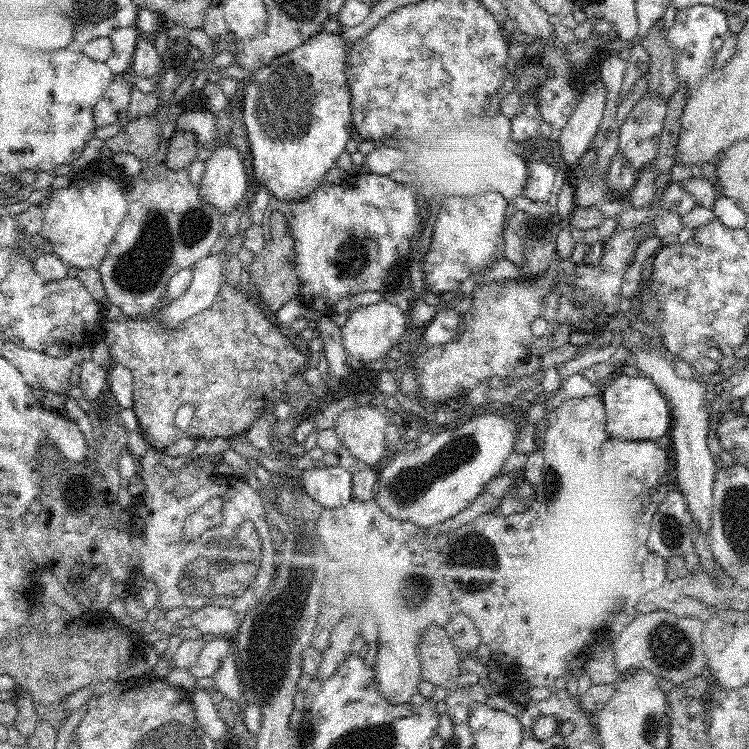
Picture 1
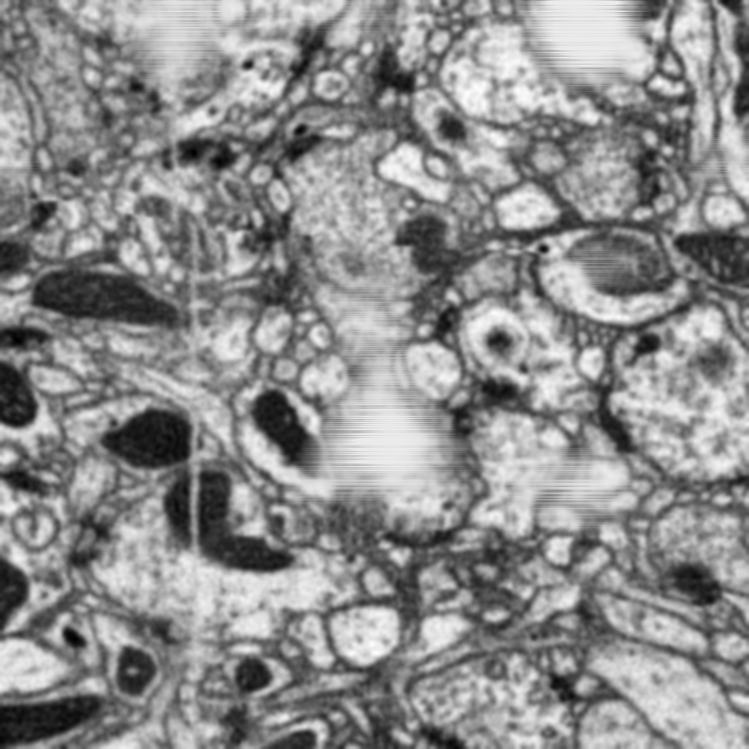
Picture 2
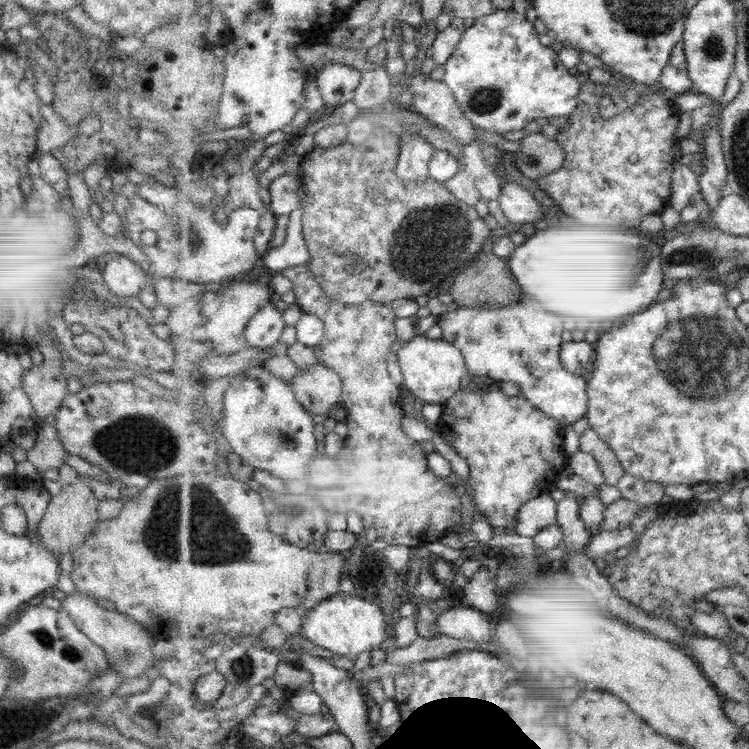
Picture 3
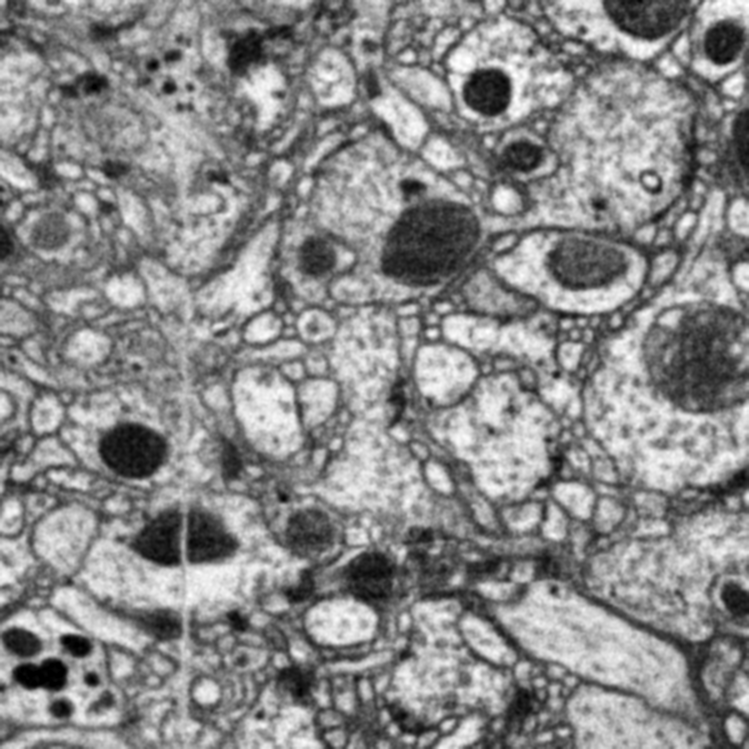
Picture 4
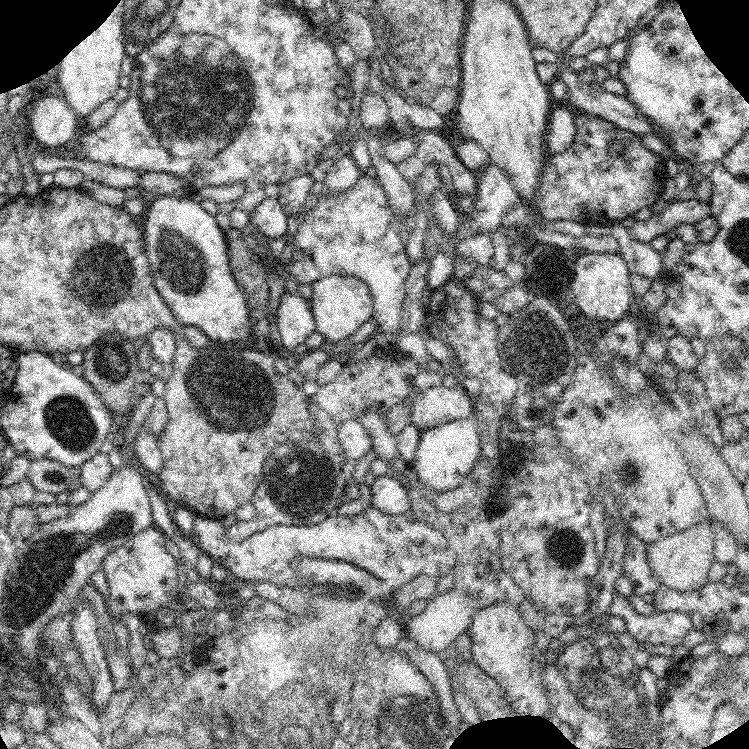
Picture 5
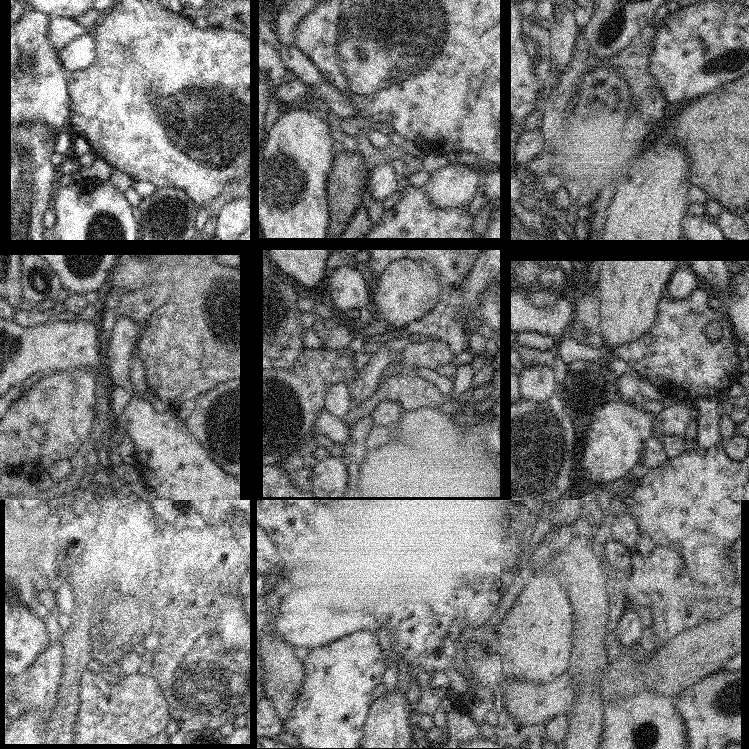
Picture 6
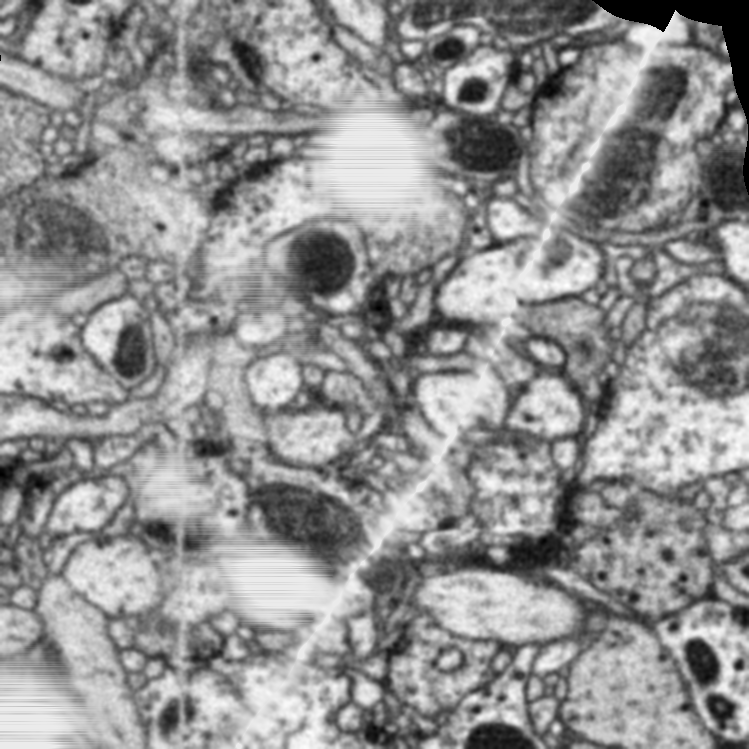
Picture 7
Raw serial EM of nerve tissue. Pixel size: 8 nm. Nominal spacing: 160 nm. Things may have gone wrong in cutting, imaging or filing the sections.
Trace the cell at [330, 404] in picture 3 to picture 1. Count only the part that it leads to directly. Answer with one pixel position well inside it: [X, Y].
[364, 429]

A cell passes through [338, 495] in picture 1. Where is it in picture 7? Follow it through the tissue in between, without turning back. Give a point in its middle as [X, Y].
[262, 326]

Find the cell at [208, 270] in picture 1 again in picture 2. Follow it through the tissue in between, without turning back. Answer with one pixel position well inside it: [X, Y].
[405, 167]

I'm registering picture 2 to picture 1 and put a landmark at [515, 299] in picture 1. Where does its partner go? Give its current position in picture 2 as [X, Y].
[471, 510]

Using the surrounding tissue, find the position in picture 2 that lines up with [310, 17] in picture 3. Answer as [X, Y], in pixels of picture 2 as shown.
[300, 16]

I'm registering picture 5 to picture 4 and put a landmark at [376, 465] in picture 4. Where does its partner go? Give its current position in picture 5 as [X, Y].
[452, 329]

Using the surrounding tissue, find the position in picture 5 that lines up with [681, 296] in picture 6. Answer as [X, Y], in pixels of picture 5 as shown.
[570, 136]

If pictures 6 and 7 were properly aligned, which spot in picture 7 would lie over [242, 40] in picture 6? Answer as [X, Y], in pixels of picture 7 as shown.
[691, 200]

